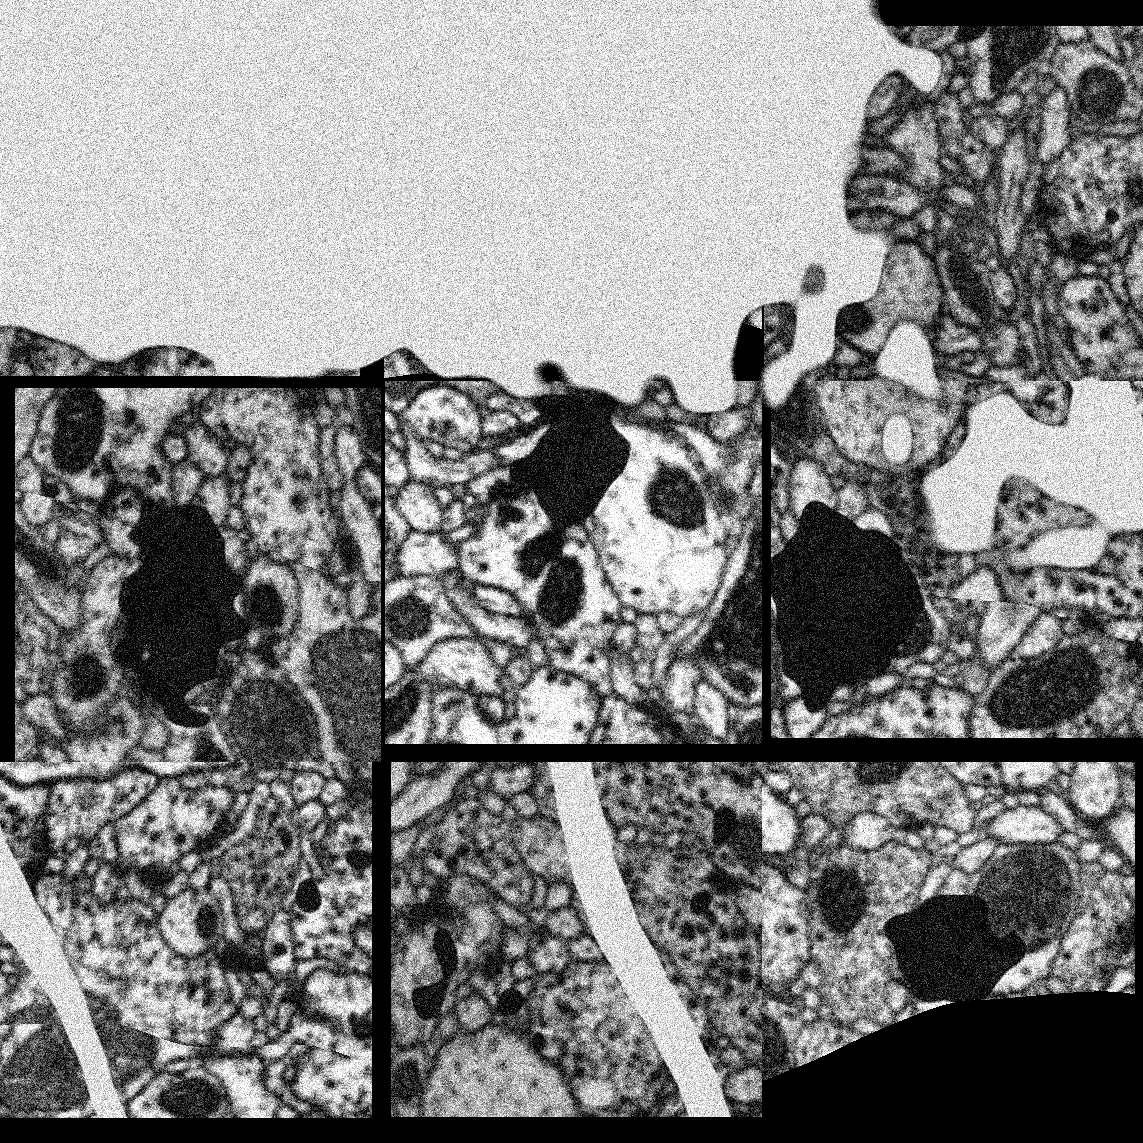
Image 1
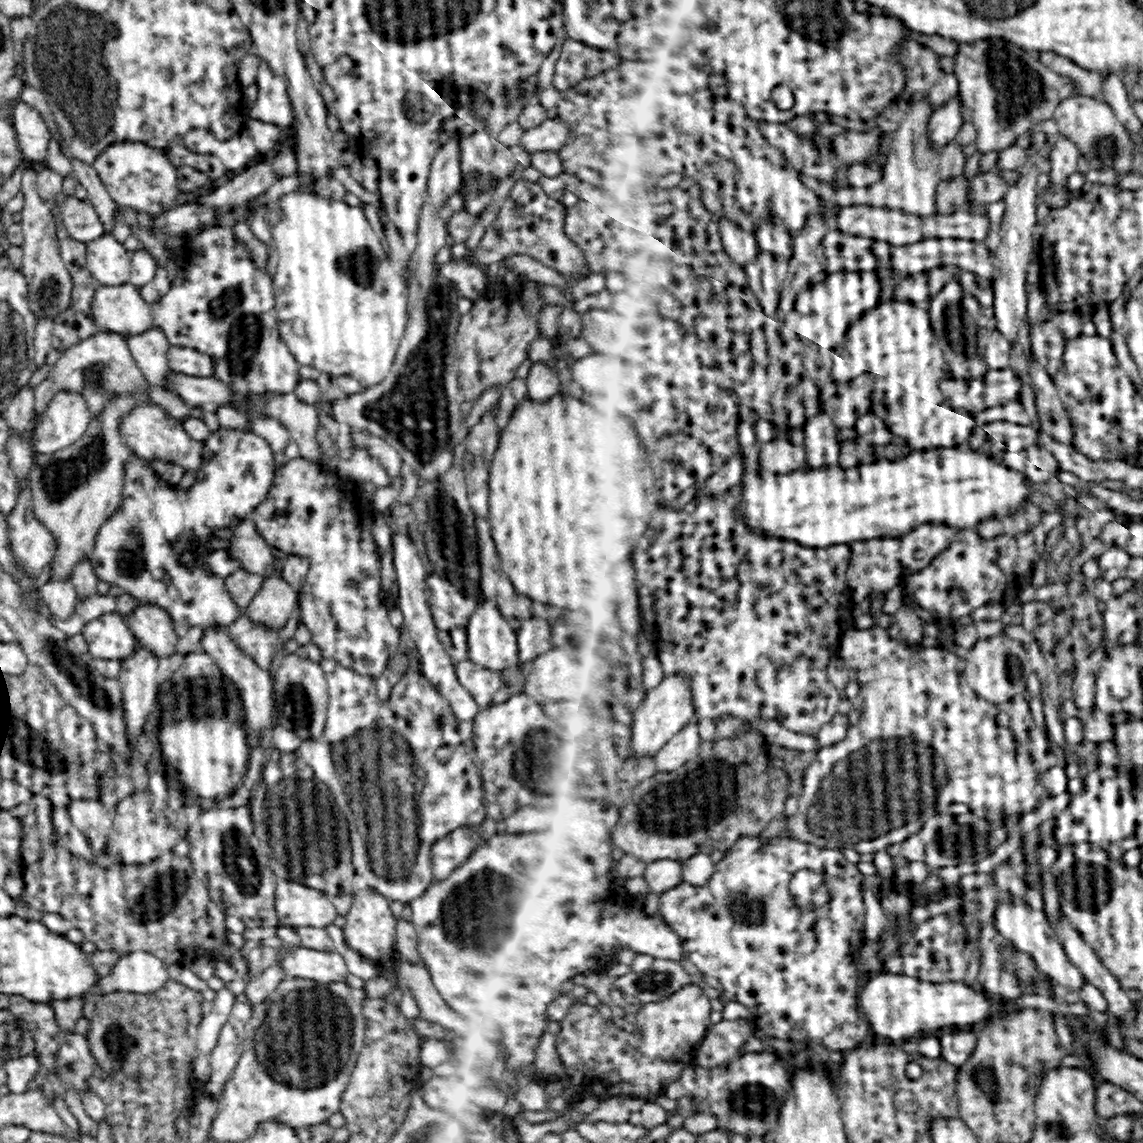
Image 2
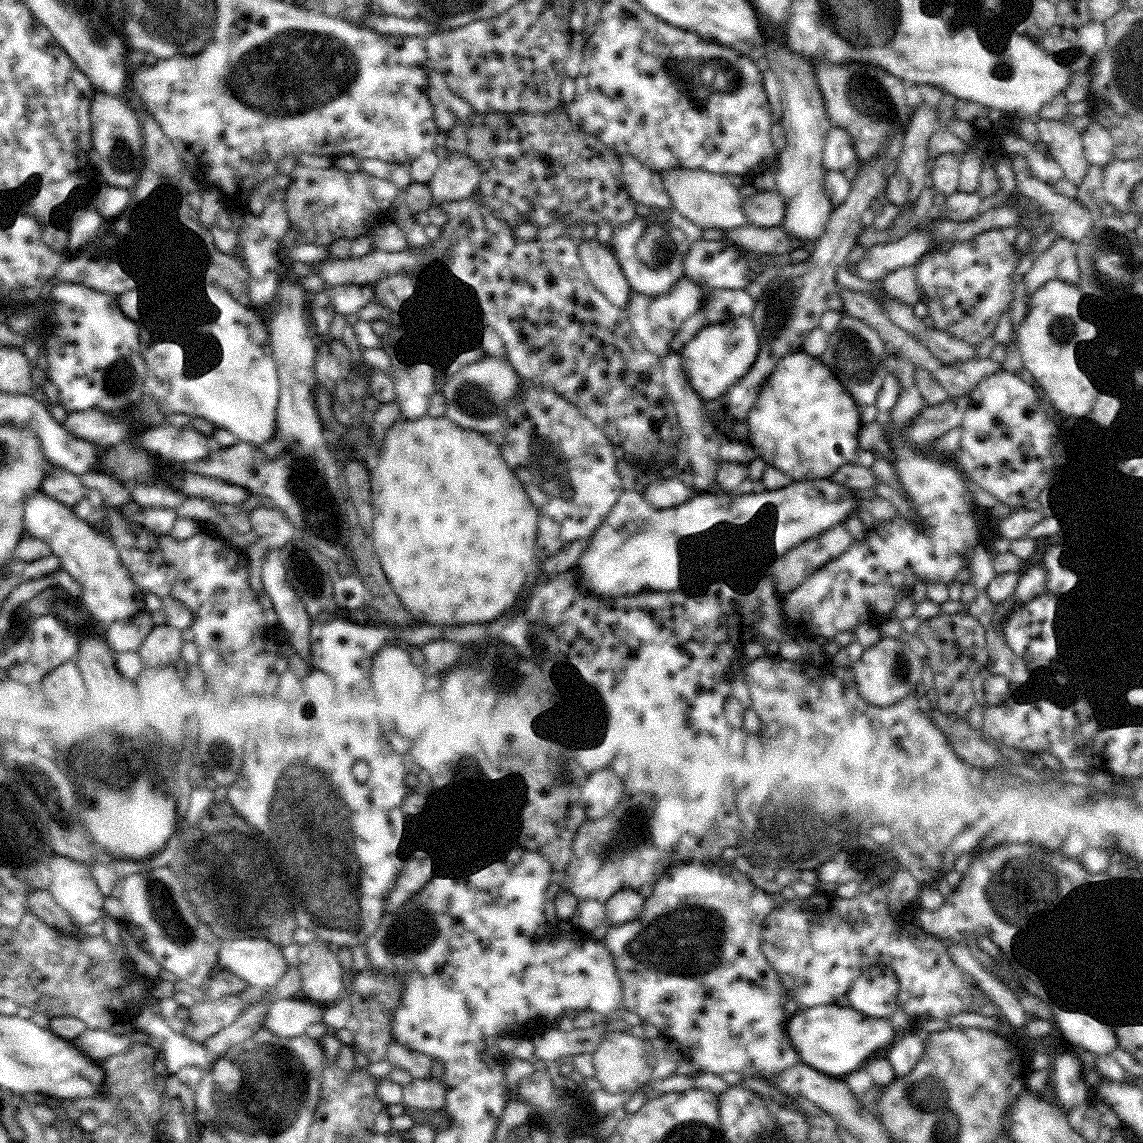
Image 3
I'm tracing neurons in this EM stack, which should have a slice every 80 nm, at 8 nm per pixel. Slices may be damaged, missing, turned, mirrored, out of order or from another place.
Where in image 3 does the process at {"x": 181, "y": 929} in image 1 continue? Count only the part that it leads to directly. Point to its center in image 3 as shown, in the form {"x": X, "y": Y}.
{"x": 888, "y": 671}

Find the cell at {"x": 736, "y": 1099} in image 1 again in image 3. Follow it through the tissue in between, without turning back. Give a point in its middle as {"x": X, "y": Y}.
{"x": 663, "y": 494}

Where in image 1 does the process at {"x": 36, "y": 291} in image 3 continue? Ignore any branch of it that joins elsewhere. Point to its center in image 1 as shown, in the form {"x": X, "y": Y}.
{"x": 437, "y": 413}

